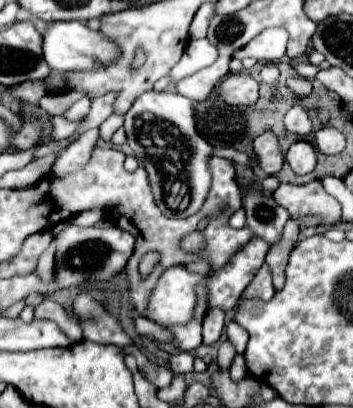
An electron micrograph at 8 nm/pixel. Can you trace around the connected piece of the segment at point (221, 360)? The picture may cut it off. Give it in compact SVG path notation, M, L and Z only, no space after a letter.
M224 340L224 342L220 344L220 348L218 348L218 358L216 358L218 368L220 368L220 370L226 370L226 368L230 366L230 362L232 362L234 356L236 356L234 346L232 346L228 340Z

